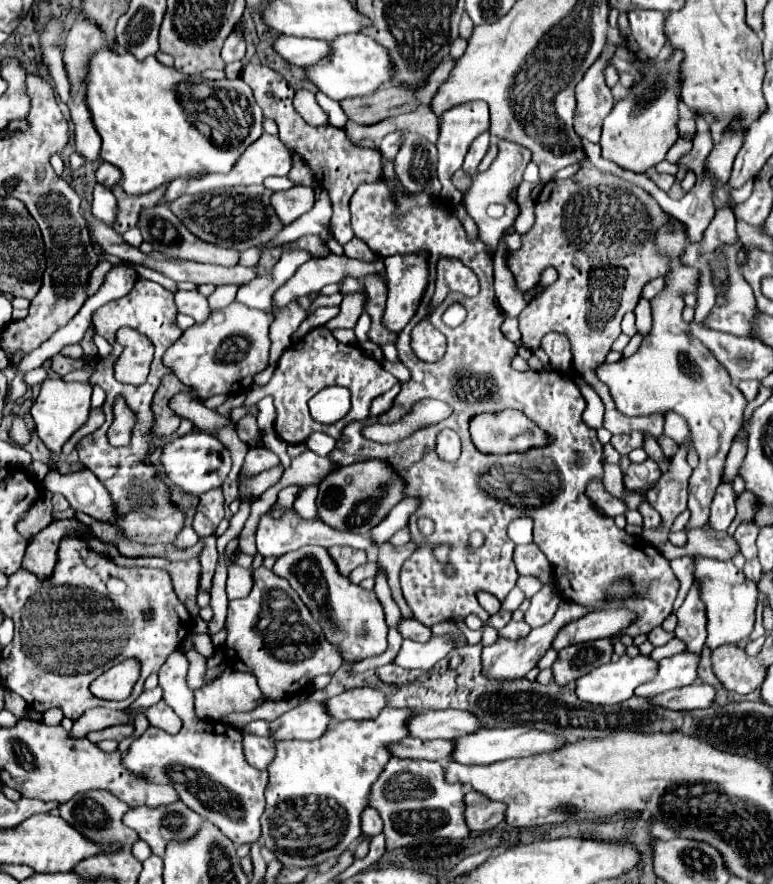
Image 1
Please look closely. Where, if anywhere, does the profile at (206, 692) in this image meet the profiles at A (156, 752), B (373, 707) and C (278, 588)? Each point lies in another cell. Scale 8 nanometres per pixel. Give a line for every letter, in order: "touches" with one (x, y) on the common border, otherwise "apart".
A: touches (197, 716)
B: apart
C: touches (253, 675)

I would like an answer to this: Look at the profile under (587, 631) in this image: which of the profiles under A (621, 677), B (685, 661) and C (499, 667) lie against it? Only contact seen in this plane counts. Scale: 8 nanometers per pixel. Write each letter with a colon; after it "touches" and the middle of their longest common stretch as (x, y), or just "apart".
A: apart
B: apart
C: touches (567, 623)

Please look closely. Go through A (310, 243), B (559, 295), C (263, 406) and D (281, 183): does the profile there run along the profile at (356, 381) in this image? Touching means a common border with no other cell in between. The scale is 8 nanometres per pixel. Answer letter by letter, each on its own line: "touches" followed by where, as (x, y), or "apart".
A: apart
B: apart
C: touches (274, 405)
D: apart

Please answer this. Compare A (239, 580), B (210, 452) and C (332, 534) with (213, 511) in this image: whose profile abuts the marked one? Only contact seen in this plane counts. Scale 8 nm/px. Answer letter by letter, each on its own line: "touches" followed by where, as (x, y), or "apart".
A: apart
B: touches (209, 489)
C: apart

